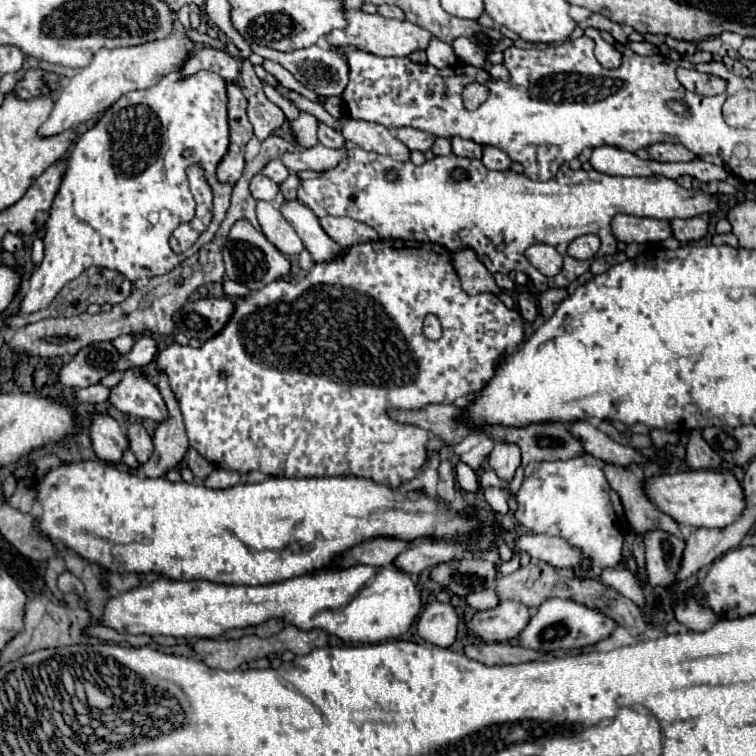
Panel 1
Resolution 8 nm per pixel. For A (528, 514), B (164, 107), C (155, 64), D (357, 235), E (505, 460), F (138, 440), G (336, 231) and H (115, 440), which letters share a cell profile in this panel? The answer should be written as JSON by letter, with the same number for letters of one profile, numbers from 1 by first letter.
{"A":1,"B":2,"C":3,"D":4,"E":5,"F":6,"G":4,"H":7}

